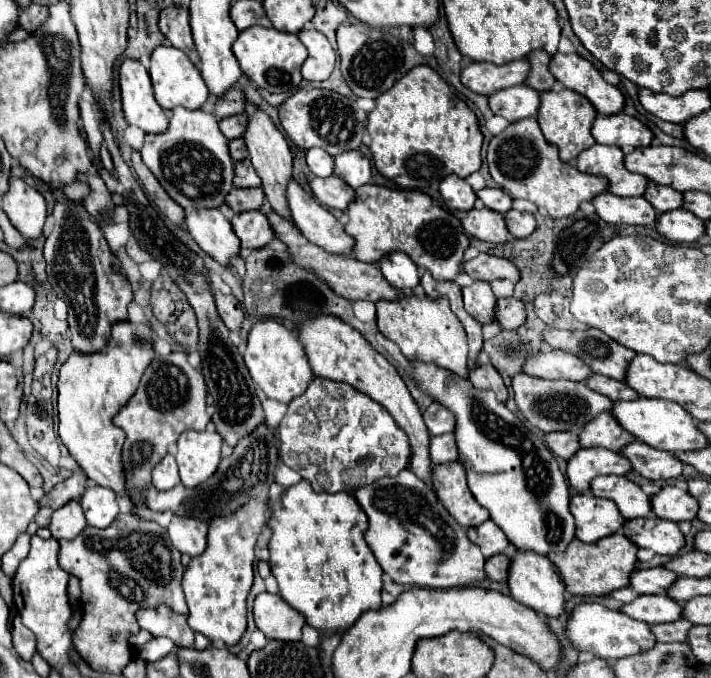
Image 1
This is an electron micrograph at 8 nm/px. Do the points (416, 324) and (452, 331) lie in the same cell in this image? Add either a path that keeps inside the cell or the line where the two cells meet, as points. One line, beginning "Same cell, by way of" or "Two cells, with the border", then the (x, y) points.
Same cell, by way of (425, 323), (443, 333)

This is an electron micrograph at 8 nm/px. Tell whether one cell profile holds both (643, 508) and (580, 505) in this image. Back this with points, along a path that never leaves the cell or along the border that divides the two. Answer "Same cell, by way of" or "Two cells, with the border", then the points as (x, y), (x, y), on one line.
Two cells, with the border (589, 492), (599, 498), (612, 500), (626, 521)

